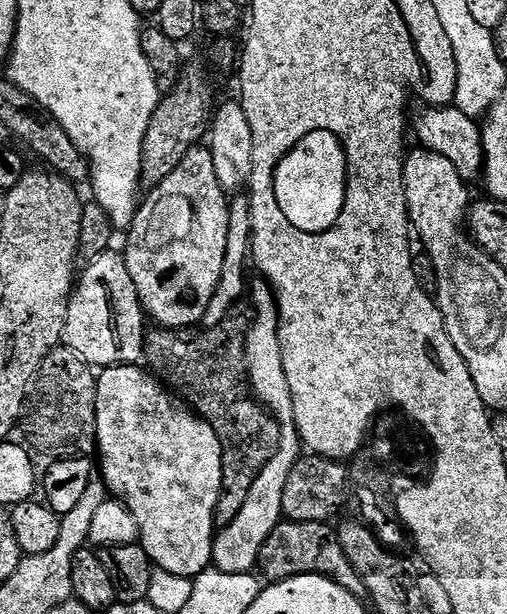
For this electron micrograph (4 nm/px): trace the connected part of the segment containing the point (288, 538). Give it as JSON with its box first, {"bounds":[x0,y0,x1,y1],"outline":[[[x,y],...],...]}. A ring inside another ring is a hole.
{"bounds":[257,522,367,598],"outline":[[[317,522],[278,524],[273,534],[265,538],[265,546],[261,546],[257,568],[262,579],[267,582],[278,582],[294,576],[324,576],[337,582],[337,586],[349,590],[349,594],[360,598],[366,597],[367,591],[357,570],[353,570],[353,562],[349,562],[349,558],[345,558],[345,550],[341,550],[338,531],[331,527],[330,523]]]}

